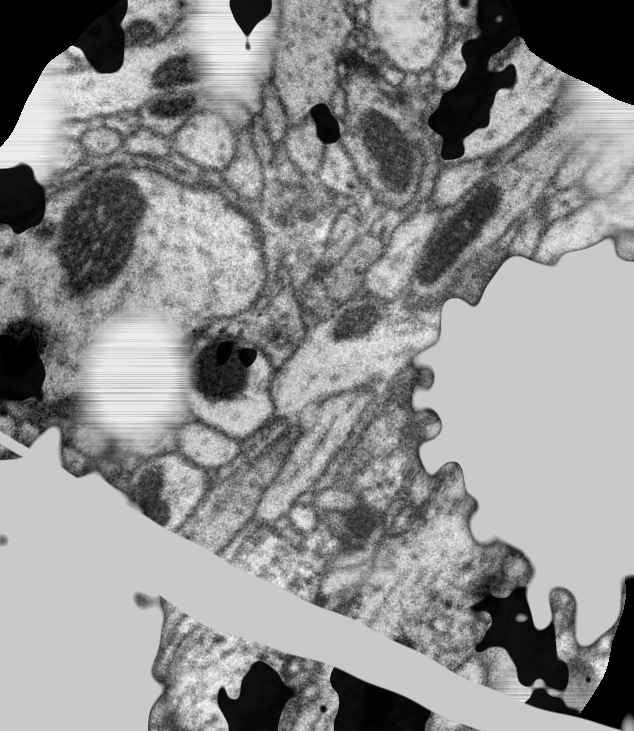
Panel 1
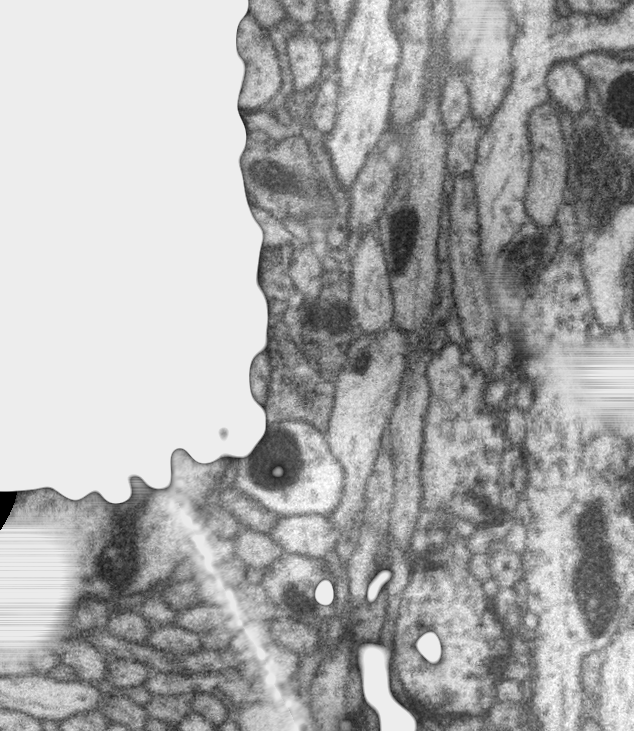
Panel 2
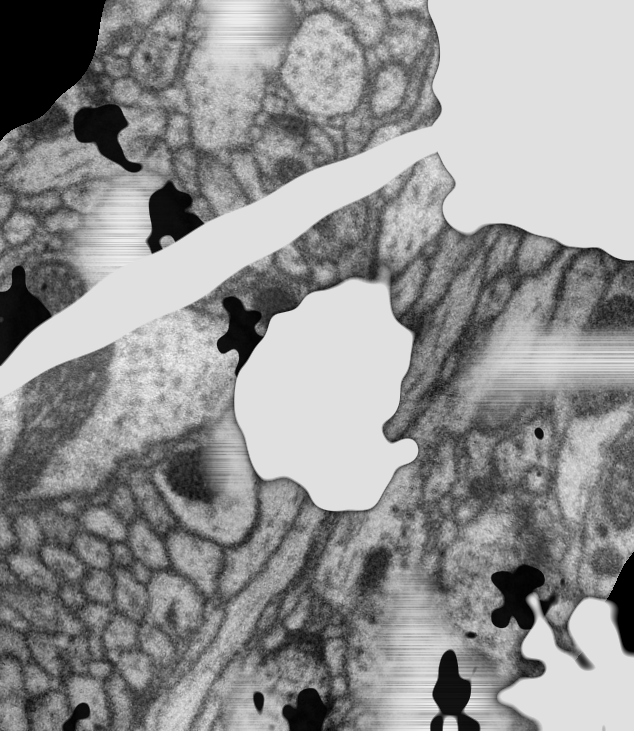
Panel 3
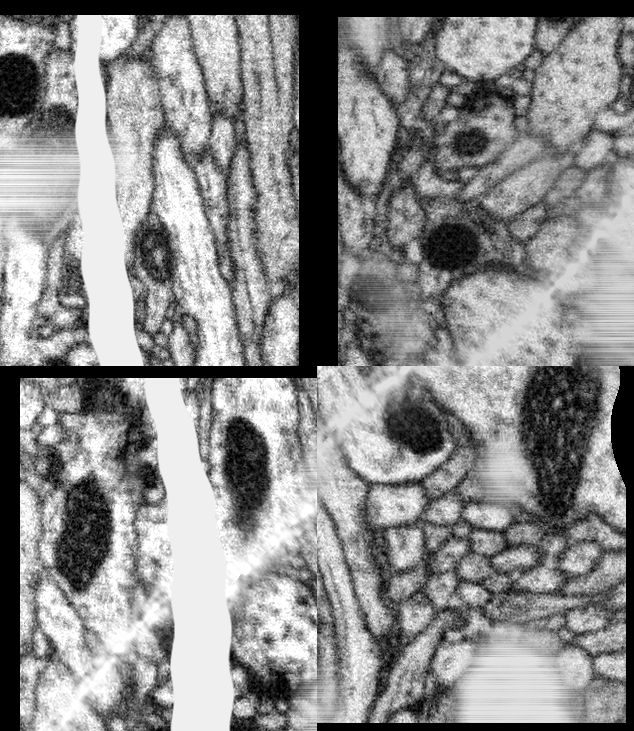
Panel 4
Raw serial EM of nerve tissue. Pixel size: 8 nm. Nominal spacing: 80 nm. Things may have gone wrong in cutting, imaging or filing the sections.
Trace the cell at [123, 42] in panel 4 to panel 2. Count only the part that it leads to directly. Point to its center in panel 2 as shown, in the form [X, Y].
[568, 86]

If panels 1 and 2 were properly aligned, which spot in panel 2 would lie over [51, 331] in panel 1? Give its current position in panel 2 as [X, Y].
[129, 540]

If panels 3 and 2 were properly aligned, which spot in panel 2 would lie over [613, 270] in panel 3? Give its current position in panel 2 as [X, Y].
[565, 107]

